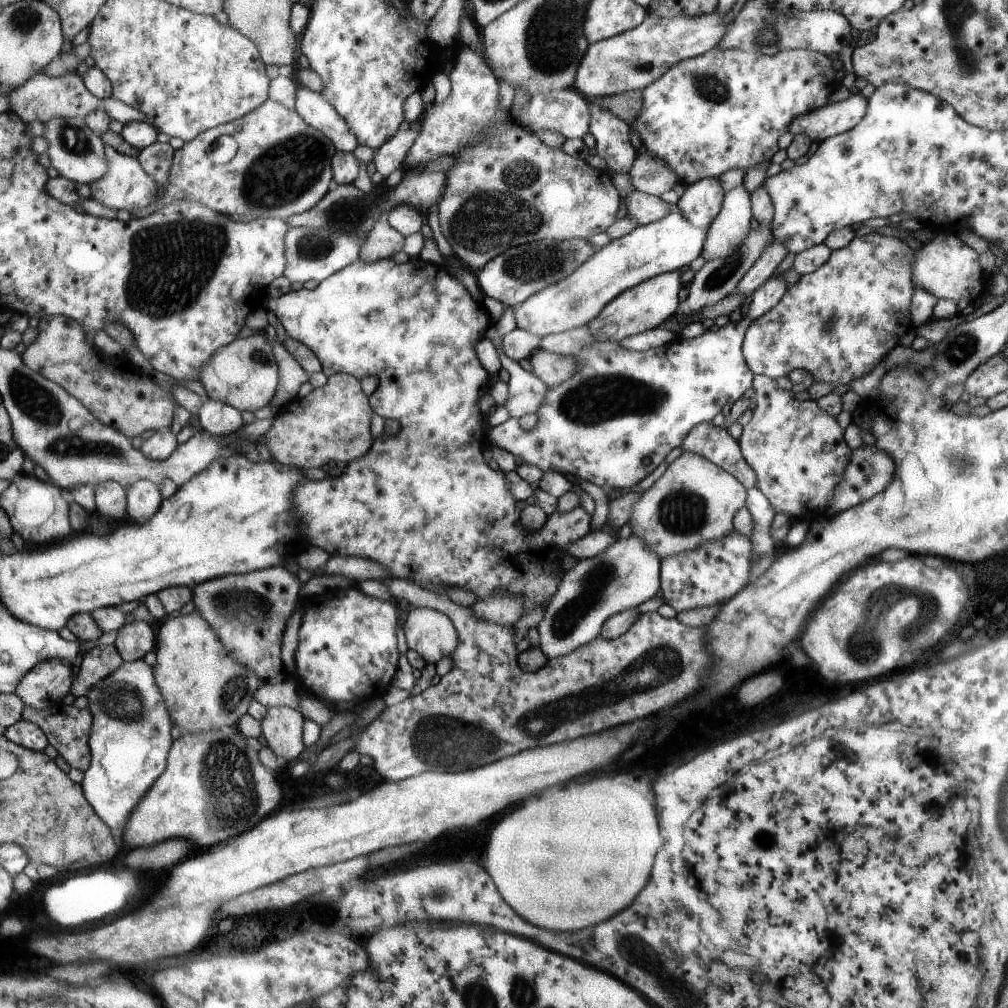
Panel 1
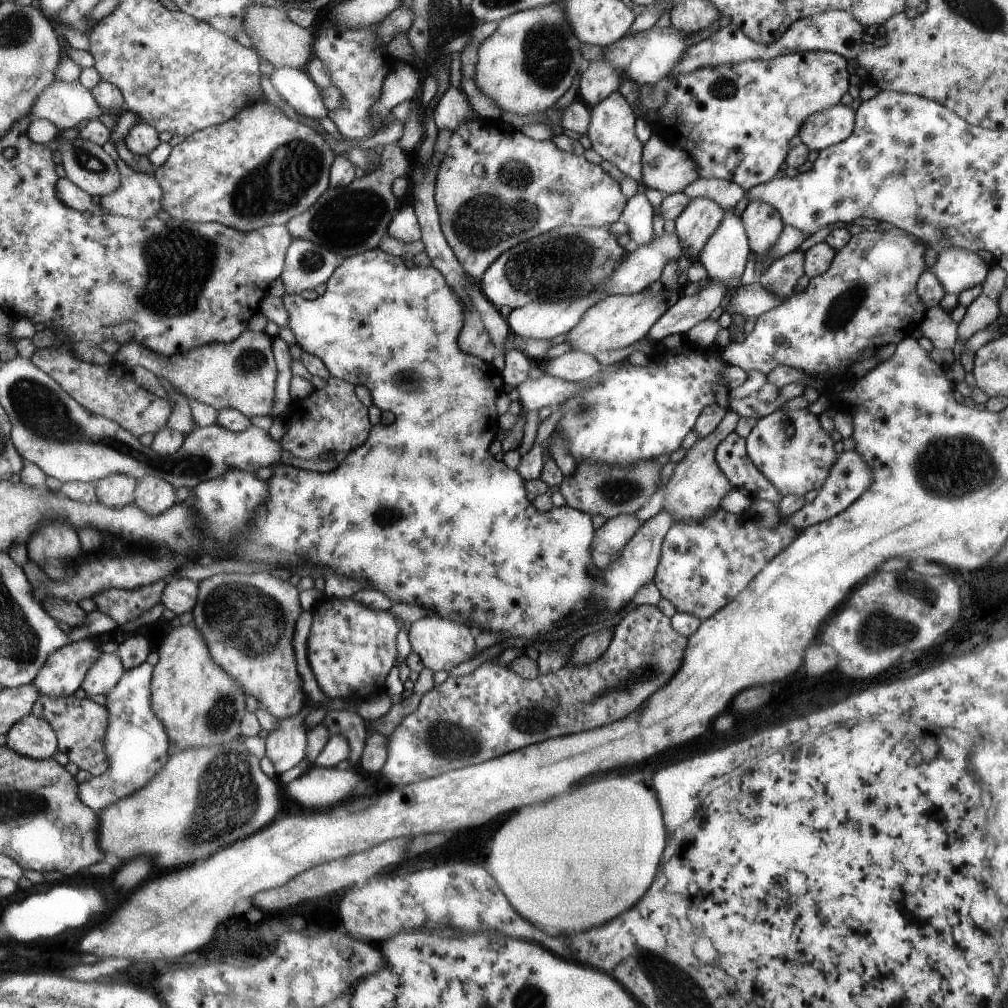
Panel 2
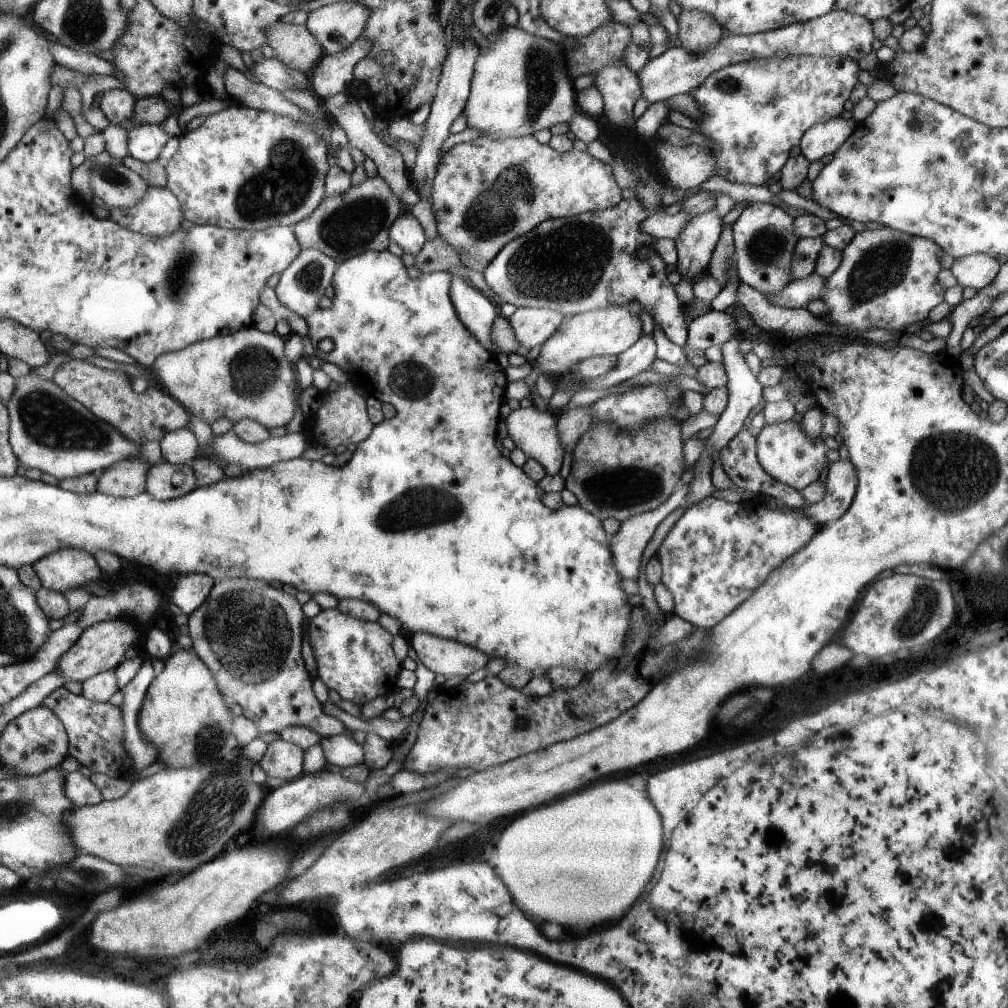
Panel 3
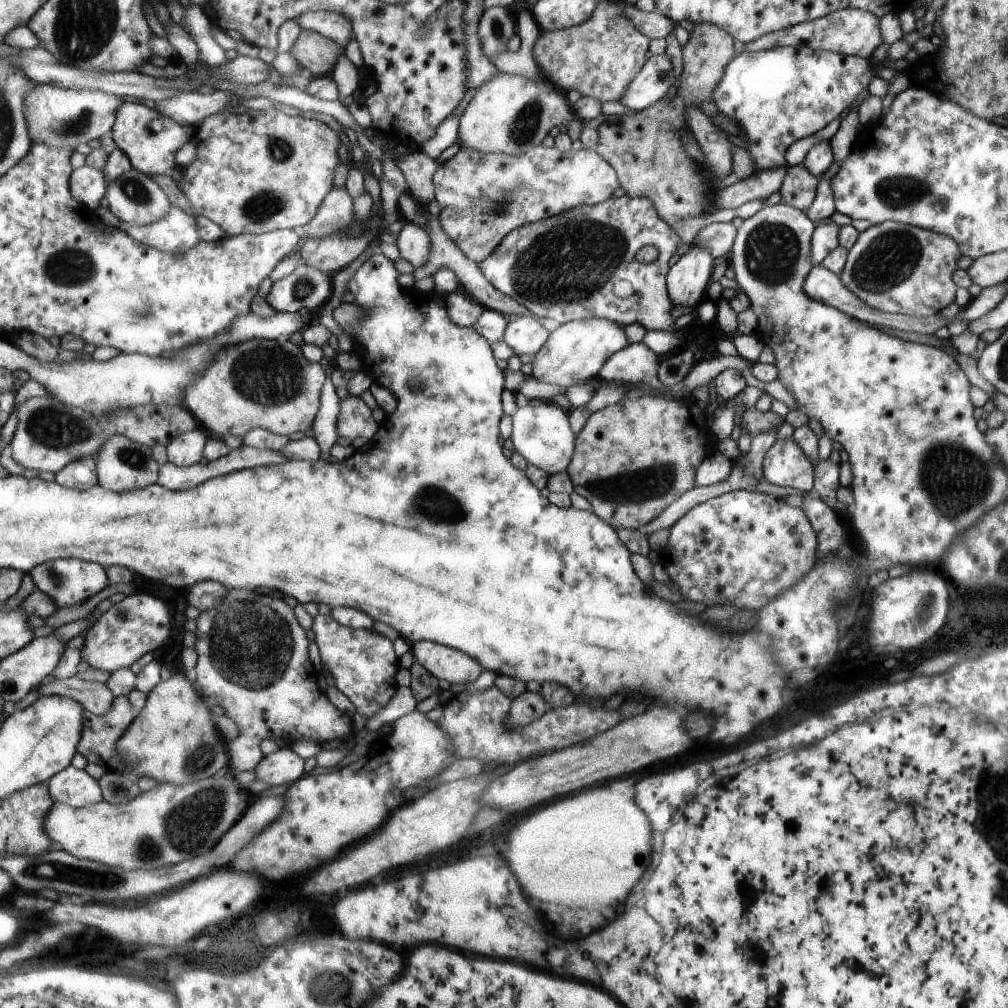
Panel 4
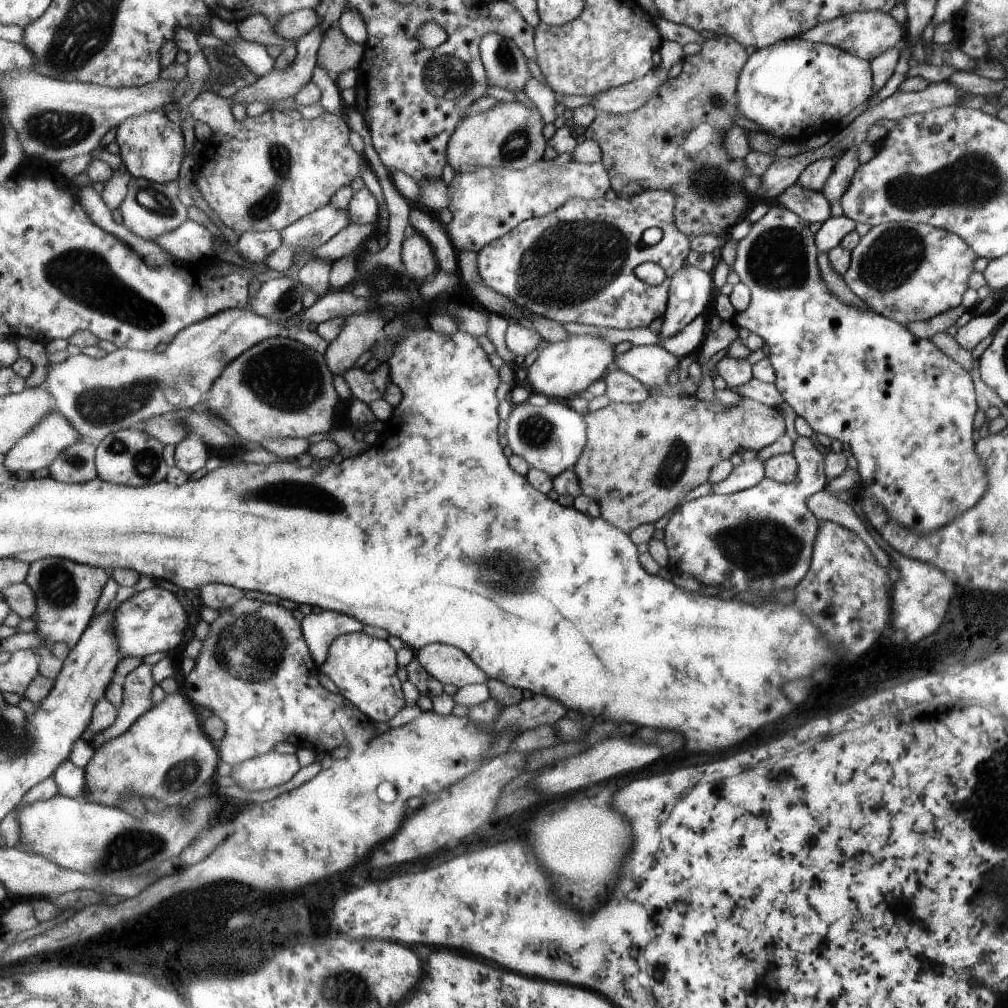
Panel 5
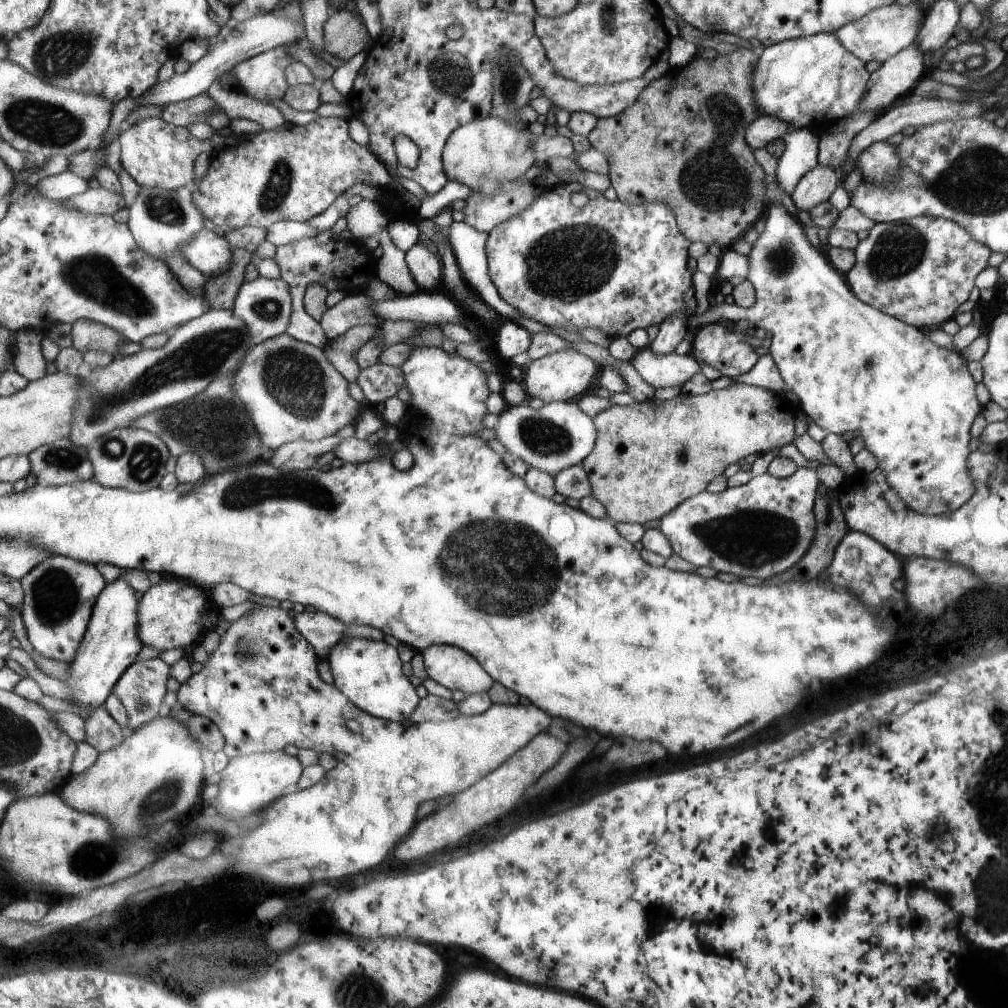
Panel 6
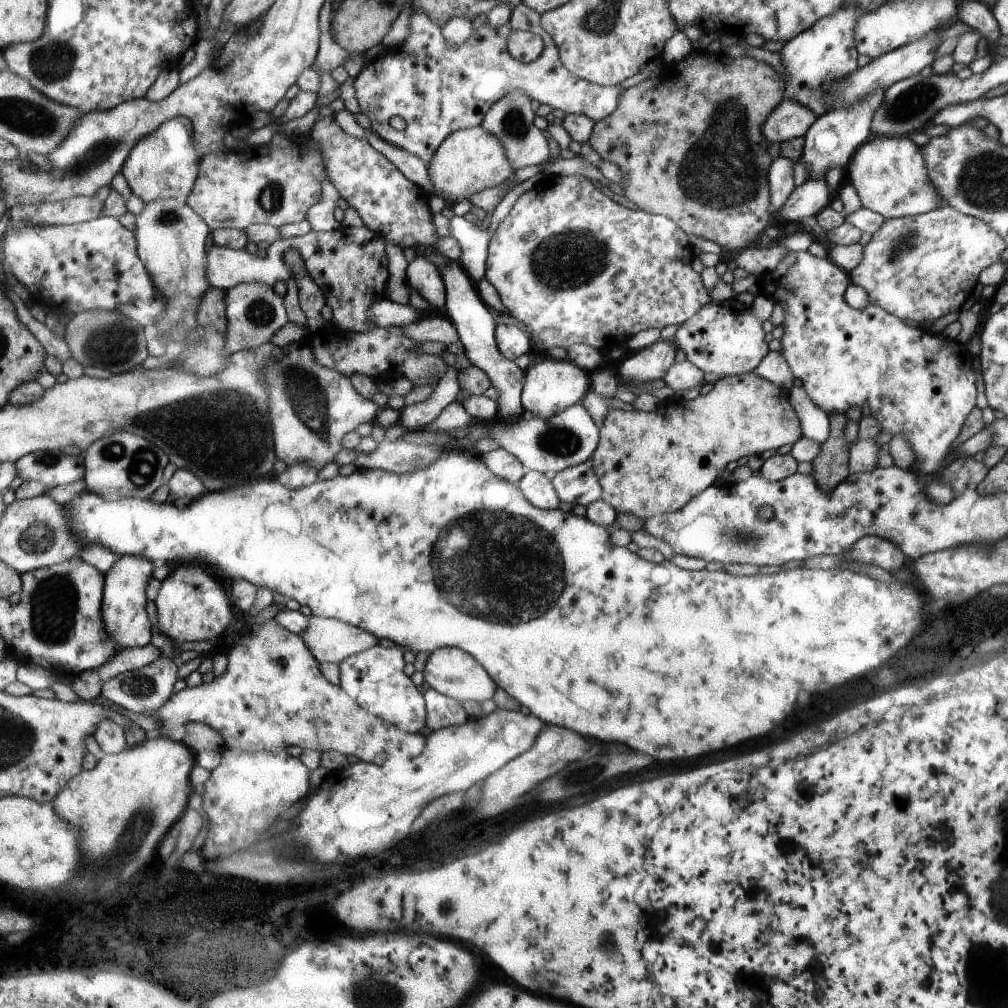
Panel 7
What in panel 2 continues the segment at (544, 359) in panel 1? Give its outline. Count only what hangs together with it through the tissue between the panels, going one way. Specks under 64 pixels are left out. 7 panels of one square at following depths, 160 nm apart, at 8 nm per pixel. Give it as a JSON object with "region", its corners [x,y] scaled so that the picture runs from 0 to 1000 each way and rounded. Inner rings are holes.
{"region":[[[563,348],[549,356],[540,357],[540,371],[564,379],[580,378],[596,367],[588,352]]]}

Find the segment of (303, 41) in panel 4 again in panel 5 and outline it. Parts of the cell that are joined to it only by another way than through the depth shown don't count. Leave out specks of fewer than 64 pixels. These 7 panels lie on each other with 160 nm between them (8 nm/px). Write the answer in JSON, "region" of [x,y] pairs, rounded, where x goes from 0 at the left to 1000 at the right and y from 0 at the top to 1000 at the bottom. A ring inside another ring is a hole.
{"region":[[[328,27],[321,34],[315,52],[315,65],[324,69],[326,75],[333,80],[338,72],[362,64],[362,51],[361,44],[350,42],[338,29]]]}

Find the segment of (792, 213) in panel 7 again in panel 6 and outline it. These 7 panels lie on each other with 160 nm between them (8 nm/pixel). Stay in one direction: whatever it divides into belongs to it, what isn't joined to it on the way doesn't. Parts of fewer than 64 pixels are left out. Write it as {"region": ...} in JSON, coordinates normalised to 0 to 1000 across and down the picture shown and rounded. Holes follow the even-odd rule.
{"region":[[[809,164],[802,172],[797,173],[789,184],[784,196],[793,212],[798,213],[811,201],[820,199],[834,177],[824,166]]]}

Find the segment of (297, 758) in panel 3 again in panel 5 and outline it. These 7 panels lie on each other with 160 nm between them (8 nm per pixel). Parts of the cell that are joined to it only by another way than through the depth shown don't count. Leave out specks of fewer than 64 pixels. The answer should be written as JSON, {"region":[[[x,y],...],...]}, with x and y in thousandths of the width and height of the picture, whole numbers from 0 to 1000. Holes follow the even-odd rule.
{"region":[[[267,745],[230,761],[229,772],[249,786],[267,784],[287,776],[299,764],[298,752],[291,748]]]}

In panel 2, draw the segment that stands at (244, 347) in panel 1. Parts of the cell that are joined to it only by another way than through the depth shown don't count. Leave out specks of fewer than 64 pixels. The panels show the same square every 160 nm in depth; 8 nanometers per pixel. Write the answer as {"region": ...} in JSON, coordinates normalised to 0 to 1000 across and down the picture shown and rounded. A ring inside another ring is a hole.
{"region":[[[245,326],[234,338],[228,340],[210,339],[186,350],[167,354],[158,351],[150,341],[127,339],[112,352],[128,367],[141,363],[156,373],[166,376],[188,396],[219,406],[235,406],[245,413],[268,413],[274,396],[274,381],[277,364],[271,345],[272,334],[263,328]]]}

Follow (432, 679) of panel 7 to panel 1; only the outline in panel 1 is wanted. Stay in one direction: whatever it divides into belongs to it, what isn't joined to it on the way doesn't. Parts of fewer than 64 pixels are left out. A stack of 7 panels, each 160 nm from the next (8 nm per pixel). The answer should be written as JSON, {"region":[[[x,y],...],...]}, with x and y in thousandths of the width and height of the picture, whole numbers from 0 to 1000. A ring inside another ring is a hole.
{"region":[[[427,602],[404,603],[406,610],[401,629],[406,643],[413,645],[425,658],[449,651],[457,634],[453,622],[444,609]]]}

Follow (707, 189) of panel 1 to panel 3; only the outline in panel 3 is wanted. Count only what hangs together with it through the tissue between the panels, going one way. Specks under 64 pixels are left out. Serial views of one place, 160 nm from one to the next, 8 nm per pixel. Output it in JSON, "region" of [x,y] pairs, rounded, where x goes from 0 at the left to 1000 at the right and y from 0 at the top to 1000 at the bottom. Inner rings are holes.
{"region":[[[706,207],[685,214],[682,222],[675,228],[674,234],[669,236],[671,244],[671,261],[670,265],[677,277],[682,277],[687,283],[687,277],[690,272],[700,272],[707,247],[709,246],[713,232],[715,232],[715,215],[712,215]]]}

